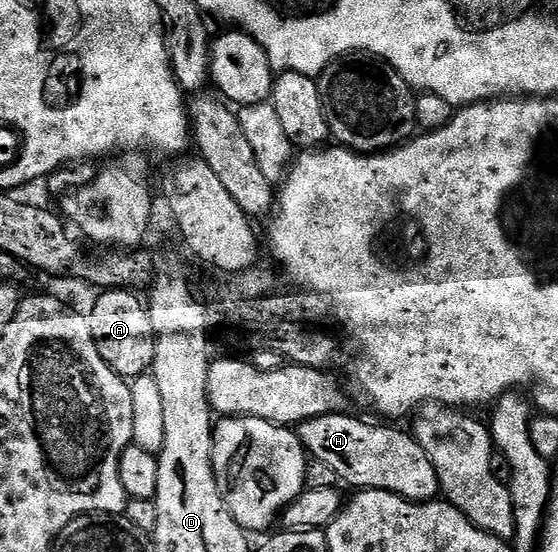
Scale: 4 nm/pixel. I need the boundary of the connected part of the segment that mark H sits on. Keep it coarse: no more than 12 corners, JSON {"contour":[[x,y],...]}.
{"contour":[[344,411],[296,425],[350,489],[424,502],[441,491],[408,431]]}

